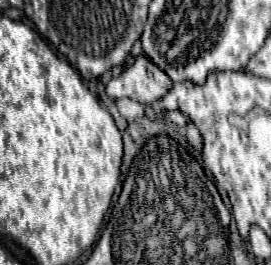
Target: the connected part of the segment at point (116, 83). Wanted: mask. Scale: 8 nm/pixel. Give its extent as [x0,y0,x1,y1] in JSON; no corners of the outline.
[105,54,173,104]

